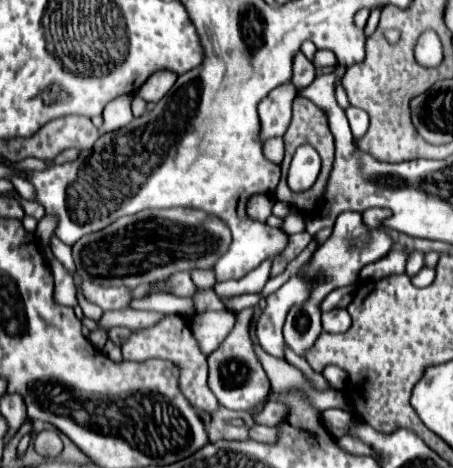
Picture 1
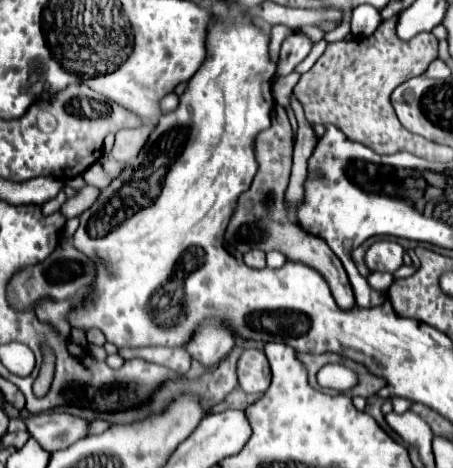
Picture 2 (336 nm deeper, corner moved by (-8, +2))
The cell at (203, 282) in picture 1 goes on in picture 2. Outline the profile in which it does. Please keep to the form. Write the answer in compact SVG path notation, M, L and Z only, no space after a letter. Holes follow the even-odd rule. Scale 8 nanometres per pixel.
M250 250L244 254L244 262L250 266L250 268L264 268L266 266L266 260L264 260L264 252L262 250Z

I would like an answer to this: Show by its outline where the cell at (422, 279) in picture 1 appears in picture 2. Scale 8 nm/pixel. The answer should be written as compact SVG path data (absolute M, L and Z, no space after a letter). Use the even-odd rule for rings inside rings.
M372 272L368 276L368 284L380 292L386 292L390 288L390 284L394 282L394 274L390 272Z

